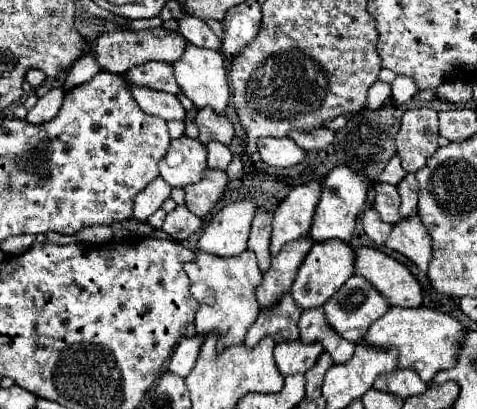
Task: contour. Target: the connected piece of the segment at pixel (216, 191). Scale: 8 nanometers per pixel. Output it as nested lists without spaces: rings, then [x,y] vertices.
[[[205,169],[205,177],[197,185],[185,187],[185,205],[191,213],[205,217],[221,199],[229,177],[219,169]]]

